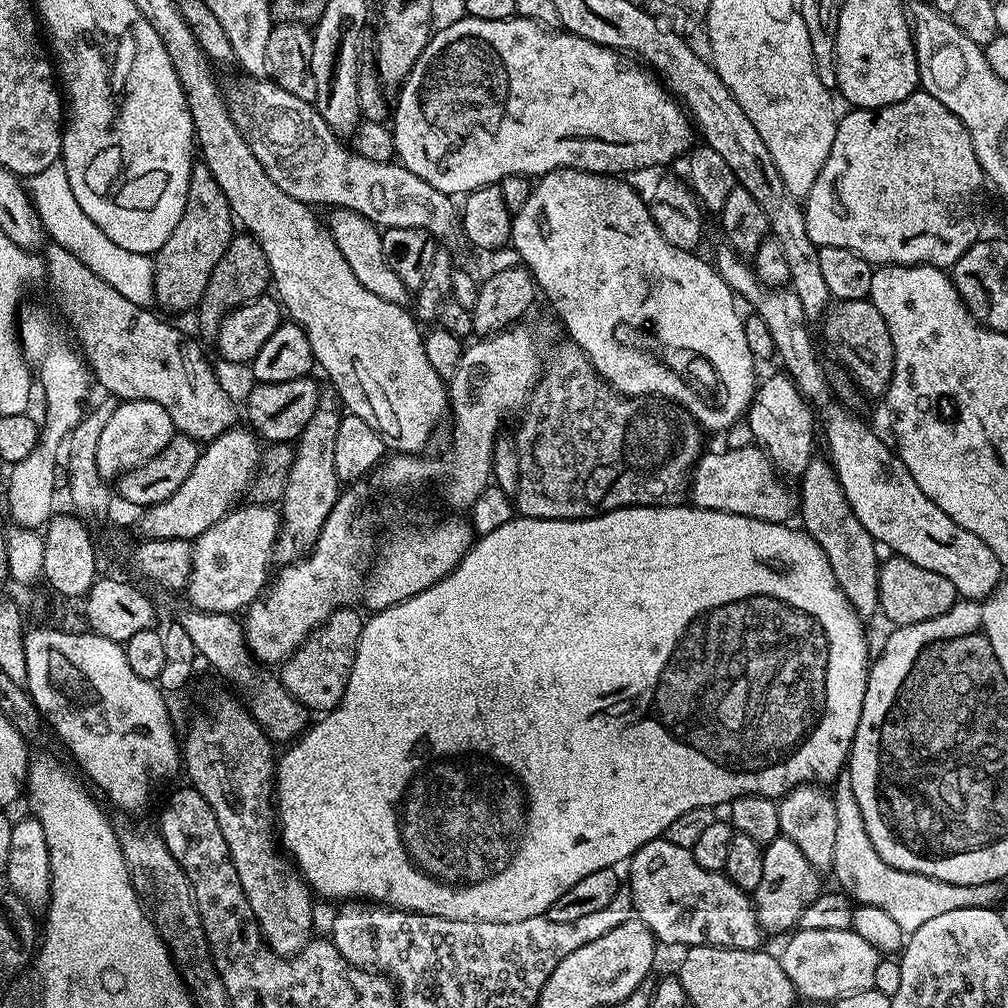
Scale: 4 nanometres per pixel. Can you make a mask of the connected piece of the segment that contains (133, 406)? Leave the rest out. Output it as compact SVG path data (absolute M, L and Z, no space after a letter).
M125 400L117 403L102 430L102 435L98 437L98 474L102 474L108 482L115 481L123 472L129 472L132 468L142 466L142 462L154 458L154 454L161 452L175 435L177 430L170 422L170 414L166 414L166 410L158 406L158 402Z

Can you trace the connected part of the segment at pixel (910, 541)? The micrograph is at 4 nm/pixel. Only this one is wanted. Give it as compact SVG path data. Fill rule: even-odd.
M835 403L822 405L820 412L818 408L818 428L821 433L824 431L827 459L842 486L842 494L846 494L846 502L850 502L850 510L854 510L854 518L866 526L877 545L885 544L889 553L922 566L922 570L934 570L934 574L950 578L957 597L985 600L995 592L1000 586L1002 569L998 558L994 558L994 550L978 534L962 530L950 514L938 510L922 494L922 486L914 482L914 474L906 470L889 441L887 444L866 421L847 412L843 403Z

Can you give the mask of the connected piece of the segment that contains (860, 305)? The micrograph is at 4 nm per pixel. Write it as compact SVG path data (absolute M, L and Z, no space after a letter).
M841 300L833 303L822 317L824 340L832 347L832 352L844 363L843 371L853 385L872 396L883 397L892 377L894 346L890 342L890 330L878 314L878 306L866 300Z

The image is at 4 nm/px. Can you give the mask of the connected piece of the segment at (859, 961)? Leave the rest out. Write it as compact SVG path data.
M800 928L787 937L788 945L778 959L786 978L796 987L797 993L808 1000L829 1000L835 1002L855 992L874 988L874 970L882 953L874 950L870 942L858 938L851 928L842 930L806 930Z

